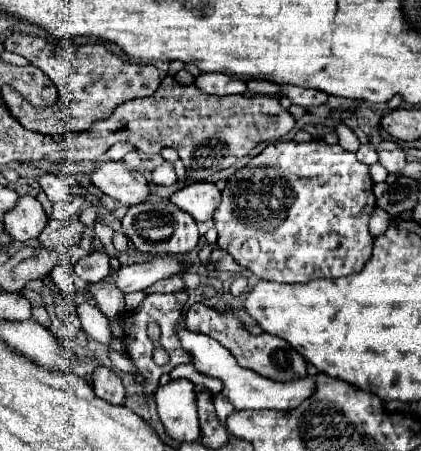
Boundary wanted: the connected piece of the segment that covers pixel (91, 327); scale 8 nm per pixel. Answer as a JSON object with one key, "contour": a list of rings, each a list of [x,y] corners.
{"contour":[[[81,302],[77,306],[77,316],[83,324],[83,330],[93,336],[97,342],[115,348],[117,352],[125,354],[125,346],[123,346],[123,338],[113,338],[111,336],[111,328],[107,324],[107,318],[101,314],[101,310],[97,306],[91,306],[89,302]]]}

